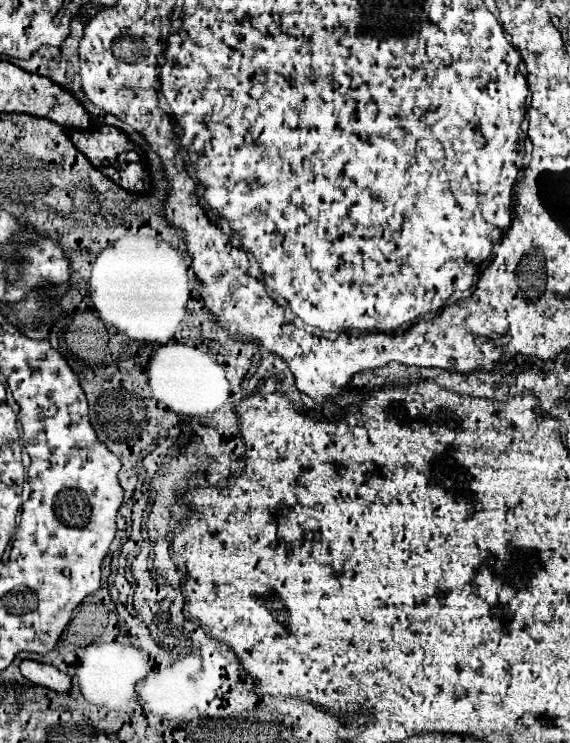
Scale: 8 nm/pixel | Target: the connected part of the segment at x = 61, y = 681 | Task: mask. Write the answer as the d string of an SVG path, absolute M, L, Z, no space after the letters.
M23 660L21 662L21 674L27 680L31 680L33 684L45 686L49 690L65 692L65 690L71 688L71 676L63 674L53 664L43 664L43 662L37 662L37 660Z

